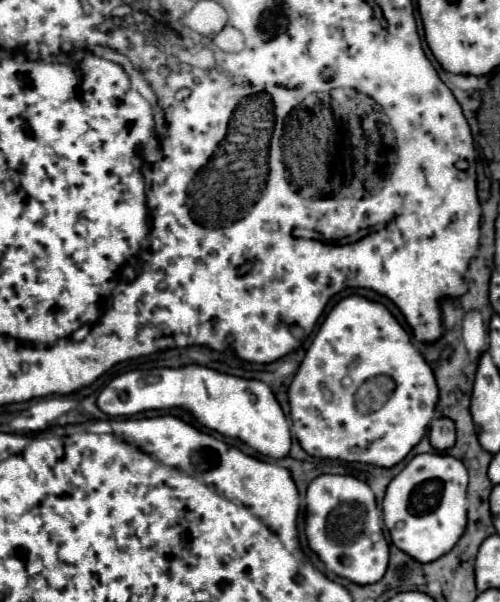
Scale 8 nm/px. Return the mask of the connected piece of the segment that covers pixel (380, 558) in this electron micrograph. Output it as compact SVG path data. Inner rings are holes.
M321 474L307 488L307 540L323 564L355 584L373 584L389 564L389 544L383 538L381 510L367 482L355 476ZM375 536L379 540L375 540Z

